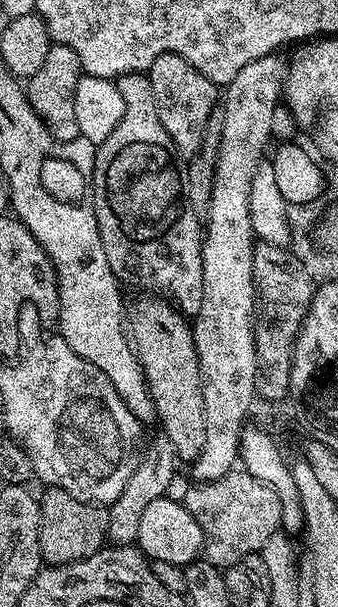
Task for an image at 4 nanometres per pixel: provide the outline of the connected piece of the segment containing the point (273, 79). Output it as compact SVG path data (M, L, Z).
M273 53L250 61L246 69L226 85L222 95L223 116L220 134L220 153L216 158L215 179L212 182L212 196L206 208L206 226L202 231L204 248L202 249L202 309L194 317L192 336L200 362L202 377L202 401L206 409L206 445L198 453L196 462L191 464L193 480L209 483L218 481L227 471L237 466L240 458L240 435L244 432L248 410L256 393L256 329L254 316L258 311L256 278L254 277L254 253L258 242L256 231L252 228L250 215L250 185L265 162L264 150L273 138L271 121L274 109L282 103L282 92L286 78L285 60Z

